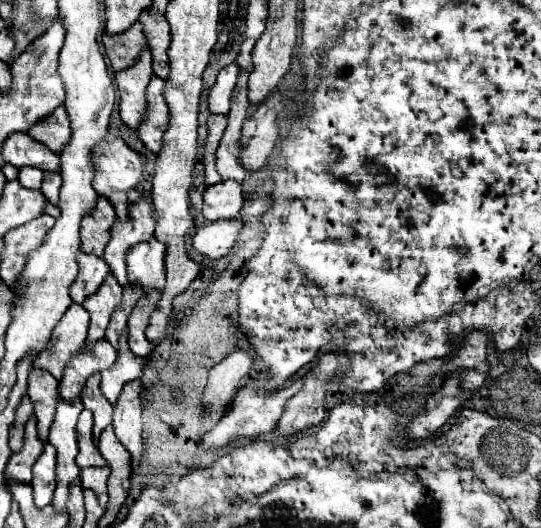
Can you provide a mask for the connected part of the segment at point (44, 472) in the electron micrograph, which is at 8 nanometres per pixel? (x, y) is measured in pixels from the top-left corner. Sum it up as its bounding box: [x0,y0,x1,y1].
[32,442,56,508]

